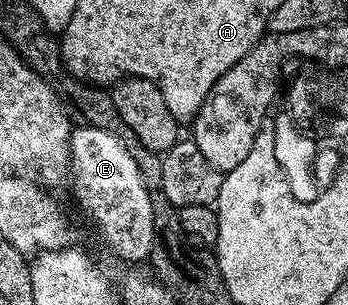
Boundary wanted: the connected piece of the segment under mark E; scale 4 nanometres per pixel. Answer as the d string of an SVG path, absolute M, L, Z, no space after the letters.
M79 126L71 132L71 161L70 173L75 174L75 190L83 201L89 217L95 221L97 229L103 233L103 238L119 250L119 254L127 264L139 264L142 260L150 259L152 248L157 245L155 236L155 209L151 203L151 191L143 183L143 174L137 168L133 156L127 151L127 145L117 136L105 132L101 128L92 126Z

